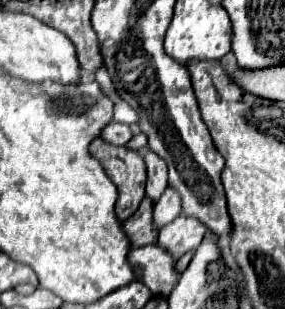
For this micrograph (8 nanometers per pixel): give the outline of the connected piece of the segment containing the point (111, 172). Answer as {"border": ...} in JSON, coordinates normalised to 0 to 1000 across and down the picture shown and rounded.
{"border":[[[361,450],[326,456],[319,495],[354,521],[368,560],[418,612],[411,702],[446,715],[509,638],[509,521],[453,476],[411,476]]]}

